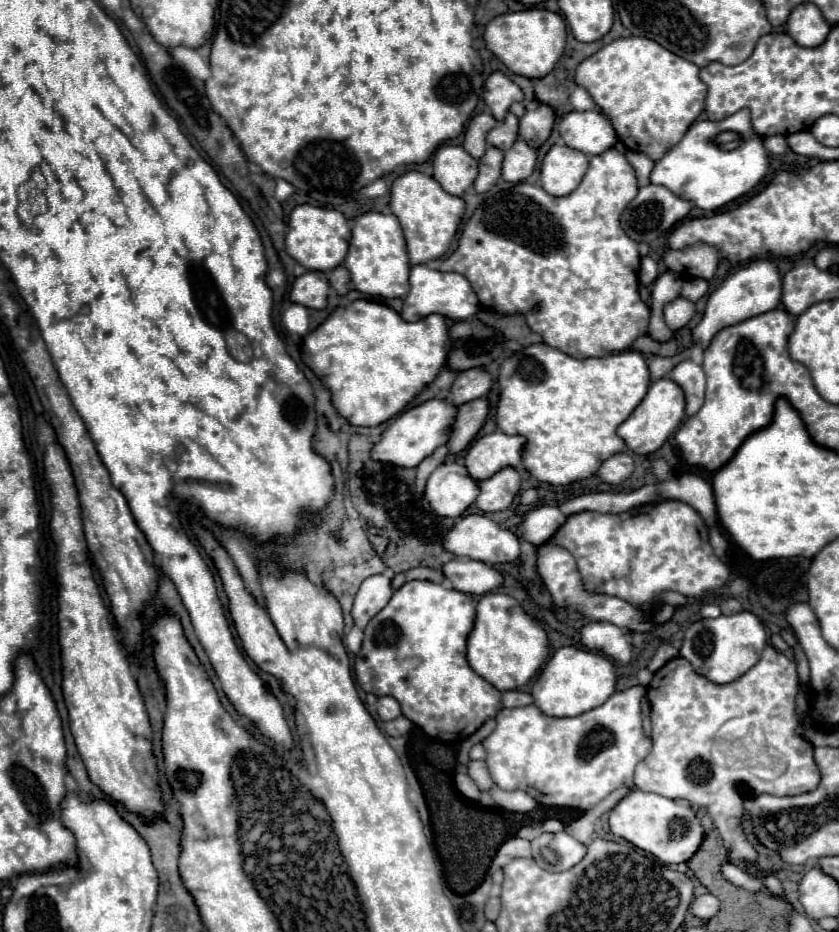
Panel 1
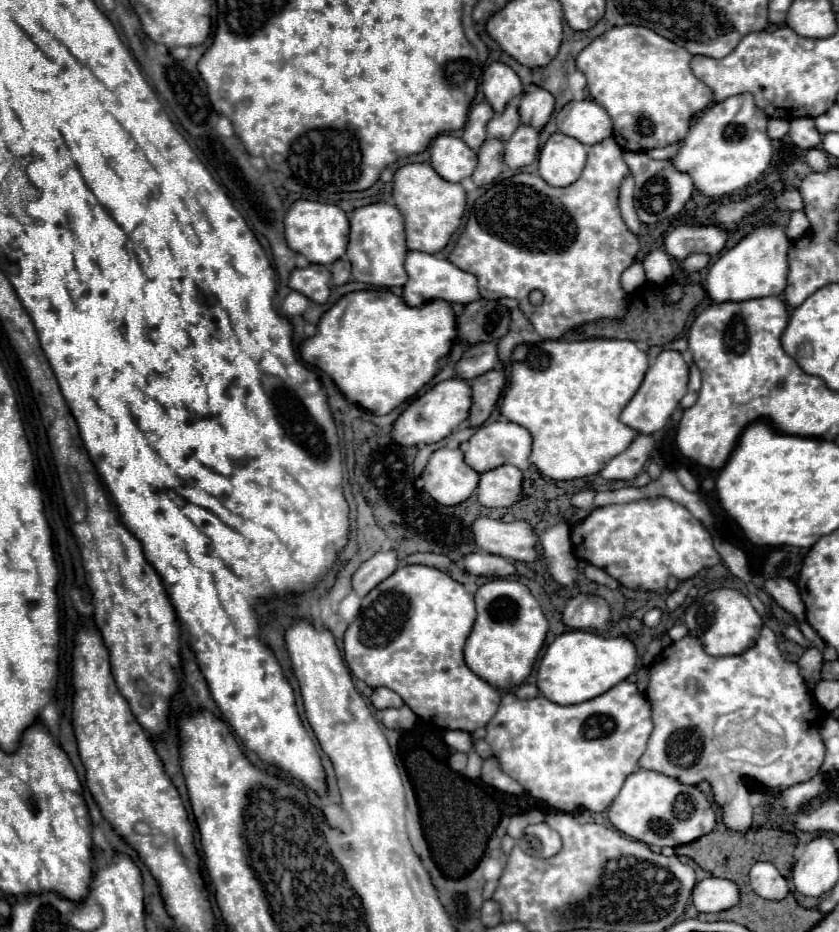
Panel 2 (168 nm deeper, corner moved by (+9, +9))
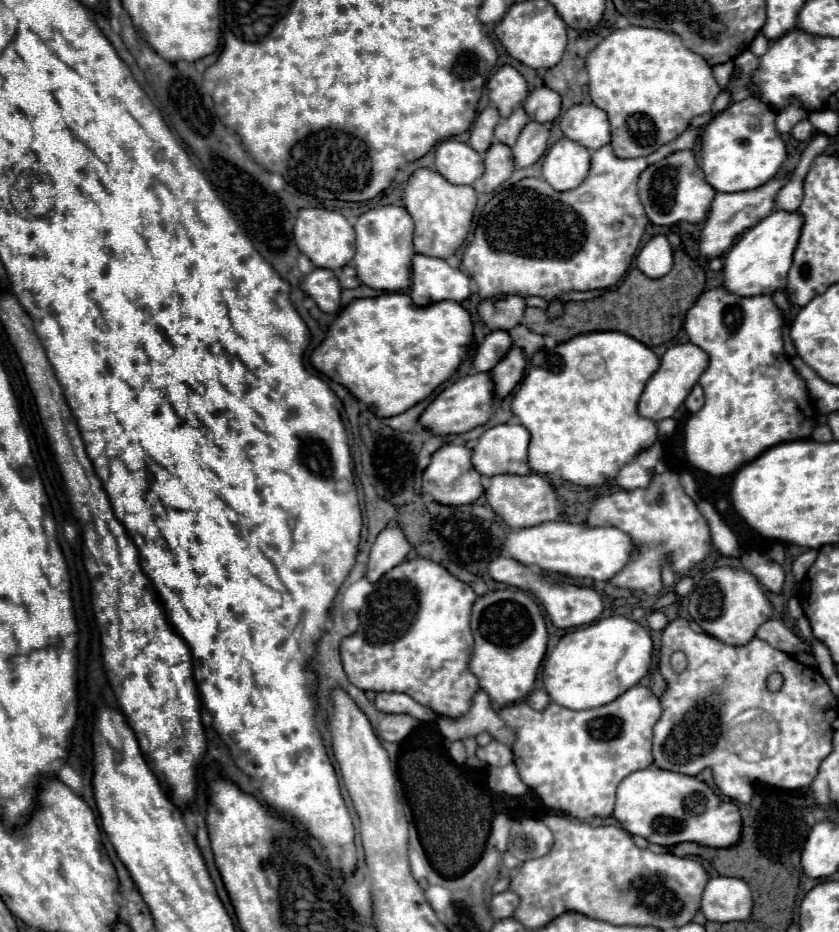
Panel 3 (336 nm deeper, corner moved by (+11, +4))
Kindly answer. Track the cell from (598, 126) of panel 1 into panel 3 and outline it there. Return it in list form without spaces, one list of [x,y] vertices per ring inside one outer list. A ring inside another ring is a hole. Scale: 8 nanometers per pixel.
[[[577,104],[561,118],[561,130],[569,140],[583,144],[587,150],[597,150],[611,142],[607,114],[595,104]]]

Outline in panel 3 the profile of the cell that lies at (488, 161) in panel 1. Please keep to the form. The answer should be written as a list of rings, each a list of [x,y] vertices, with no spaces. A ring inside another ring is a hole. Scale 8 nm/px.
[[[495,142],[485,154],[485,174],[473,184],[477,192],[495,192],[515,170],[513,152],[507,144]]]

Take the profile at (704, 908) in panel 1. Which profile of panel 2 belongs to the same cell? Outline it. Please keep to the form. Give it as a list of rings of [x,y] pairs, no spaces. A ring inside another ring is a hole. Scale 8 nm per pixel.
[[[707,877],[695,885],[691,899],[697,911],[723,911],[739,903],[739,889],[733,881]]]

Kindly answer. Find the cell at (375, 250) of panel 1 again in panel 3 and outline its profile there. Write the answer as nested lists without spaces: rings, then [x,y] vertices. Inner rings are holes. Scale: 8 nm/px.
[[[381,206],[373,208],[357,218],[355,238],[357,238],[357,254],[353,264],[357,268],[357,276],[365,286],[385,292],[399,292],[411,286],[411,258],[413,250],[413,220],[411,214],[403,206]]]

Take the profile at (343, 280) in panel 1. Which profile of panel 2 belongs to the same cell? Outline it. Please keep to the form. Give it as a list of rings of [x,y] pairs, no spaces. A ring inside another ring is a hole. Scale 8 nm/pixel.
[[[341,257],[337,263],[331,265],[331,271],[333,271],[333,283],[335,285],[345,285],[351,277],[351,263],[345,257]]]

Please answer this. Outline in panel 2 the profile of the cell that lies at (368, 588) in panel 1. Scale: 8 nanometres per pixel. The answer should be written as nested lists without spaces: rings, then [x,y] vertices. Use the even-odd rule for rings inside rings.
[[[395,551],[373,555],[365,563],[361,563],[359,569],[353,573],[353,577],[351,577],[353,591],[359,597],[365,597],[373,587],[377,587],[377,583],[385,581],[395,569],[397,569],[397,555],[395,555]]]

